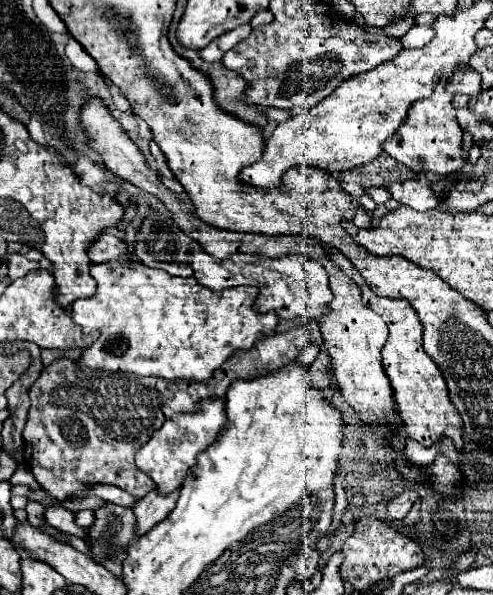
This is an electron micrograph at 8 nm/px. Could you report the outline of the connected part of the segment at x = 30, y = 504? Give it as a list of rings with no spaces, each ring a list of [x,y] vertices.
[[[27,501],[25,511],[27,511],[27,521],[34,527],[43,531],[44,529],[41,525],[43,521],[43,513],[45,513],[45,505],[43,505],[43,503],[37,503],[37,501]]]

